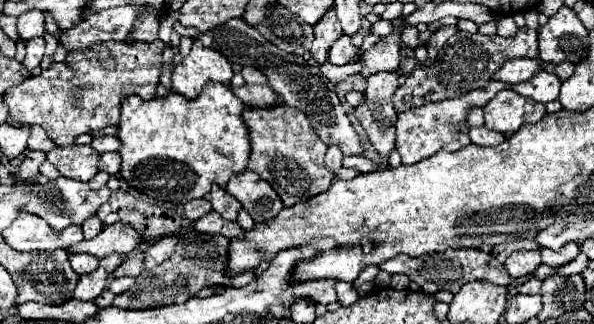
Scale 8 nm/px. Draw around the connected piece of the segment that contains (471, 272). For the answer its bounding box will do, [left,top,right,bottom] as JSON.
[380,249,512,295]

